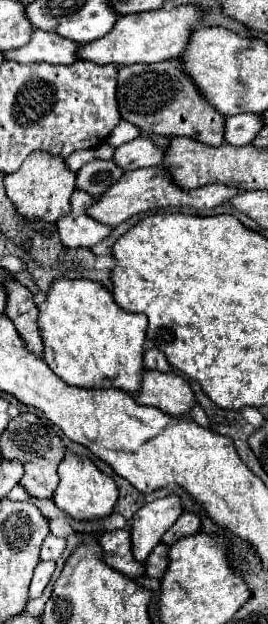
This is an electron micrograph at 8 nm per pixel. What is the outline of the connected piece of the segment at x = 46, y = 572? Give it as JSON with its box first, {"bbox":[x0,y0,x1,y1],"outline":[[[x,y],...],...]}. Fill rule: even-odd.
{"bbox":[29,562,55,598],"outline":[[[39,562],[37,564],[33,580],[31,580],[31,588],[29,588],[29,598],[39,598],[41,596],[41,592],[45,590],[45,586],[47,586],[53,570],[55,570],[53,562]]]}

